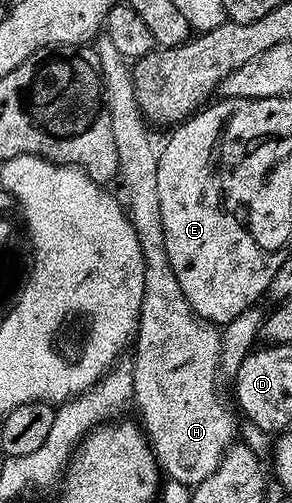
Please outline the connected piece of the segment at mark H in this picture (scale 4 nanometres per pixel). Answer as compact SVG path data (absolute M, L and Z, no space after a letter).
M100 35L95 38L94 48L98 59L100 60L100 70L104 76L104 97L106 98L106 108L110 111L110 128L114 130L114 151L118 151L118 163L120 164L119 180L124 180L124 193L128 196L126 200L126 212L131 220L132 226L136 229L136 234L140 240L142 247L142 255L144 256L144 299L140 308L140 323L136 326L136 335L134 338L134 346L136 345L136 353L132 357L132 374L134 375L134 383L132 384L132 395L134 405L140 408L139 420L142 422L142 428L147 436L149 443L152 445L152 452L156 455L156 462L165 474L168 473L180 485L188 485L187 487L195 487L198 483L202 483L202 479L206 479L220 465L221 459L225 453L232 448L236 437L236 417L237 414L231 413L228 410L226 402L220 398L220 389L216 386L216 379L221 376L219 367L220 339L221 330L213 325L210 321L203 321L195 311L190 307L190 303L182 295L182 289L178 287L178 279L176 273L170 267L170 259L166 251L166 239L164 238L164 228L162 227L162 211L158 207L158 149L157 146L152 146L152 137L148 134L146 119L140 111L140 104L136 99L136 88L131 81L131 70L129 62L122 56L118 55L118 51L114 48L114 43L110 43L107 35Z

